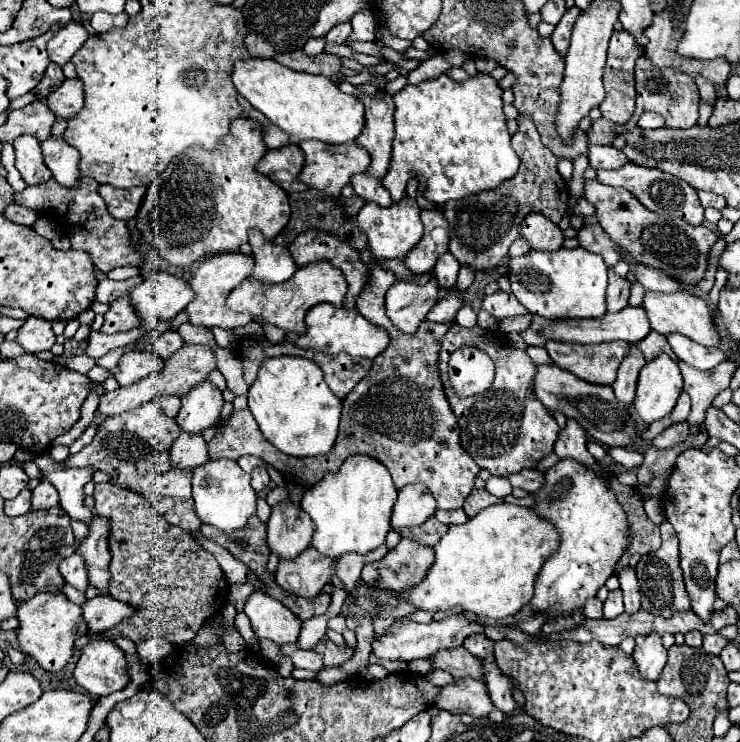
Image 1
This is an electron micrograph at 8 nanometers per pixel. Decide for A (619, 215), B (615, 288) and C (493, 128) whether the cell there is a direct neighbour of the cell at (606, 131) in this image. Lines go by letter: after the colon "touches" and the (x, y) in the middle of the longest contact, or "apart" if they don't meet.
A: apart
B: apart
C: apart

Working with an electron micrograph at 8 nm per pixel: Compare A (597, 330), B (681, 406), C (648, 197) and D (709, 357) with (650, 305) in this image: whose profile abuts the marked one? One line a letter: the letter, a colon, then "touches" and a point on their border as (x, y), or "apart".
A: touches (646, 317)
B: apart
C: apart
D: touches (691, 339)

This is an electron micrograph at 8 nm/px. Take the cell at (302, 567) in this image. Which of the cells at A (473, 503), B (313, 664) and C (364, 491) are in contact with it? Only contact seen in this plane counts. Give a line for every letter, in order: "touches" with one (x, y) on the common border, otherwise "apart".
A: apart
B: apart
C: touches (322, 553)

